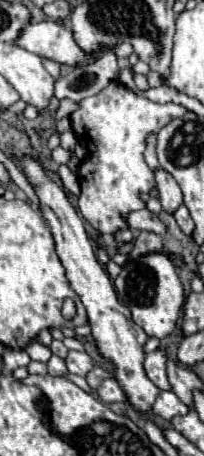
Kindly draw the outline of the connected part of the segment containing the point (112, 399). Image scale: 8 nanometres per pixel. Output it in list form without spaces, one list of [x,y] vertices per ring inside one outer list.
[[[112,377],[104,379],[104,381],[100,383],[100,387],[96,389],[96,393],[98,393],[98,397],[100,397],[104,403],[122,403],[122,401],[126,401],[126,395],[122,393],[120,385],[116,383],[116,379],[112,379]]]

